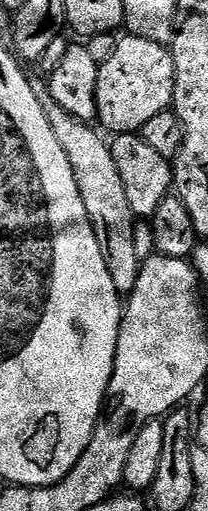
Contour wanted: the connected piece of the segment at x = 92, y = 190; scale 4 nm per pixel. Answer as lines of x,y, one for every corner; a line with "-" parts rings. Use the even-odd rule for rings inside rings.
29,77
28,83
44,105
46,116
54,128
54,136
58,136
58,144
62,144
62,152
66,152
70,168
74,168
74,180
78,180
78,192
82,192
82,204
86,204
88,218
98,236
110,280
114,280
114,288
120,295
130,295
134,292
134,284
138,284
141,263
134,248
134,228
138,219
132,213
130,200
126,200
126,188
122,184
122,175
114,164
112,147
106,138
104,142
105,135
95,125
70,116
66,108
58,106
54,96
50,96
47,81
43,77

